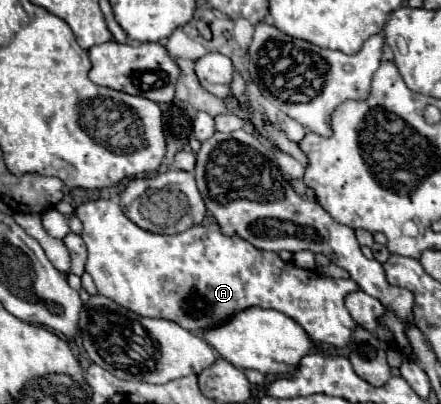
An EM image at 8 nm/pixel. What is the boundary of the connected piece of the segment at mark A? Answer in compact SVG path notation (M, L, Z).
M115 200L85 202L77 208L77 216L83 222L81 234L89 252L85 270L93 276L99 294L111 298L119 306L139 316L165 318L177 322L185 330L201 332L207 326L221 324L221 320L227 320L231 314L243 308L261 306L261 308L279 310L295 318L295 322L299 322L299 326L307 330L307 336L313 342L331 344L335 348L345 346L351 338L351 332L355 330L355 322L343 304L343 298L359 288L351 278L333 280L333 278L319 276L315 270L297 268L293 262L283 262L275 252L257 250L255 246L251 246L241 238L231 238L221 234L215 222L191 226L189 230L175 236L161 236L161 234L145 232L139 226L135 226L129 218L123 216Z

